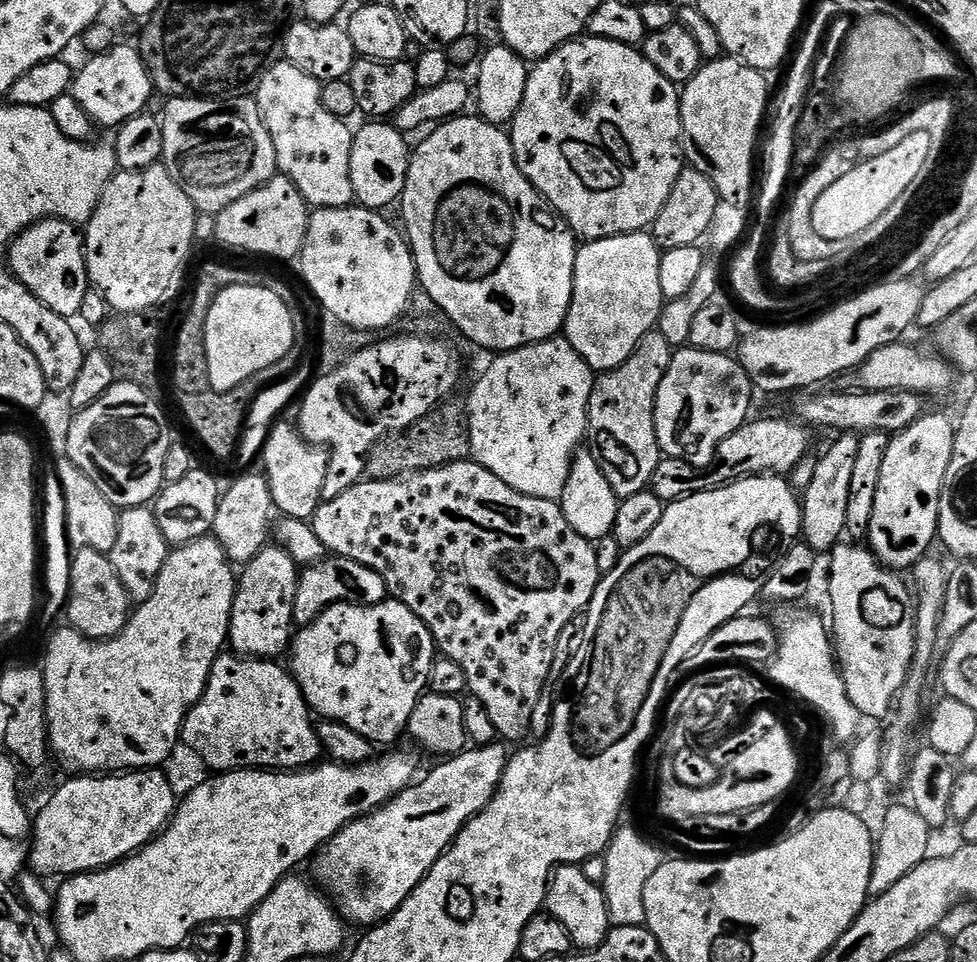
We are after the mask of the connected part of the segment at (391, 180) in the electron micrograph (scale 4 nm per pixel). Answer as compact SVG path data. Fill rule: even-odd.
M368 122L361 132L357 131L353 135L350 150L350 182L353 197L363 207L384 210L387 204L395 205L403 196L410 159L410 144L408 148L404 140L407 140L405 133L388 122Z

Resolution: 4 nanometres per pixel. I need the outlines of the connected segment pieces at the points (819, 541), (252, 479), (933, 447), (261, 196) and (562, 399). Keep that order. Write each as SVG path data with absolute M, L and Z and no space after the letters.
M840 434L835 438L837 440L825 450L824 457L816 460L814 479L810 481L810 488L802 495L800 509L802 540L817 554L831 553L845 535L846 505L850 503L850 481L858 459L859 435Z
M240 476L229 488L227 485L220 497L211 535L222 546L233 565L243 566L249 564L262 549L269 547L270 529L274 524L272 516L274 517L274 505L267 476Z
M932 412L921 415L909 428L889 439L866 537L867 547L883 567L911 570L929 555L928 547L937 543L942 486L954 454L956 430L950 417Z
M277 175L275 178L256 188L250 194L238 198L230 206L215 213L216 240L228 248L241 248L244 252L257 252L260 256L273 256L276 260L295 261L306 238L310 205L302 198L302 194L288 181L287 176Z
M567 338L528 344L525 348L515 348L513 352L499 353L493 360L496 361L481 374L480 381L468 396L466 427L471 459L522 494L559 501L566 490L572 457L581 451L586 440L588 403L596 376Z

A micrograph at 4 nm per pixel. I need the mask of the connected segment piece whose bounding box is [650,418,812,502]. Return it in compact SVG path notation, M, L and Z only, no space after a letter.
M749 419L730 438L723 440L716 448L711 464L697 466L686 460L661 459L654 470L650 491L659 500L671 502L681 500L683 496L693 496L696 492L710 492L721 488L734 480L743 480L745 476L763 476L765 474L787 474L794 471L798 462L808 455L812 440L808 437L809 429L803 423L787 424L784 420Z

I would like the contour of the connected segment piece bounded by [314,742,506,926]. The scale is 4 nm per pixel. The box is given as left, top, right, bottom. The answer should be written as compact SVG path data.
M496 742L484 747L472 746L437 763L440 765L421 784L413 783L375 812L352 821L332 836L323 851L315 857L316 880L322 887L328 888L331 903L349 925L375 926L393 916L409 894L422 883L424 875L452 847L465 824L491 802L506 763L506 755L499 746Z

